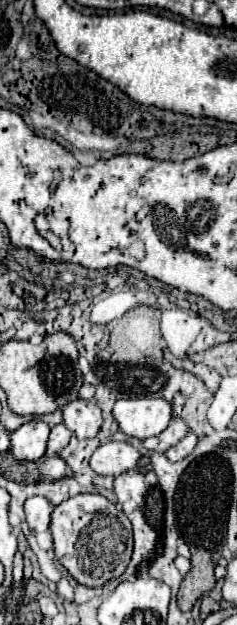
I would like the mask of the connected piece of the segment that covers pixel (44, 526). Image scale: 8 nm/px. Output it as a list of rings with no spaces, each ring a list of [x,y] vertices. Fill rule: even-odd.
[[[32,496],[24,504],[26,510],[26,522],[30,526],[32,534],[46,532],[50,526],[50,514],[52,514],[52,504],[42,498],[42,496]]]

